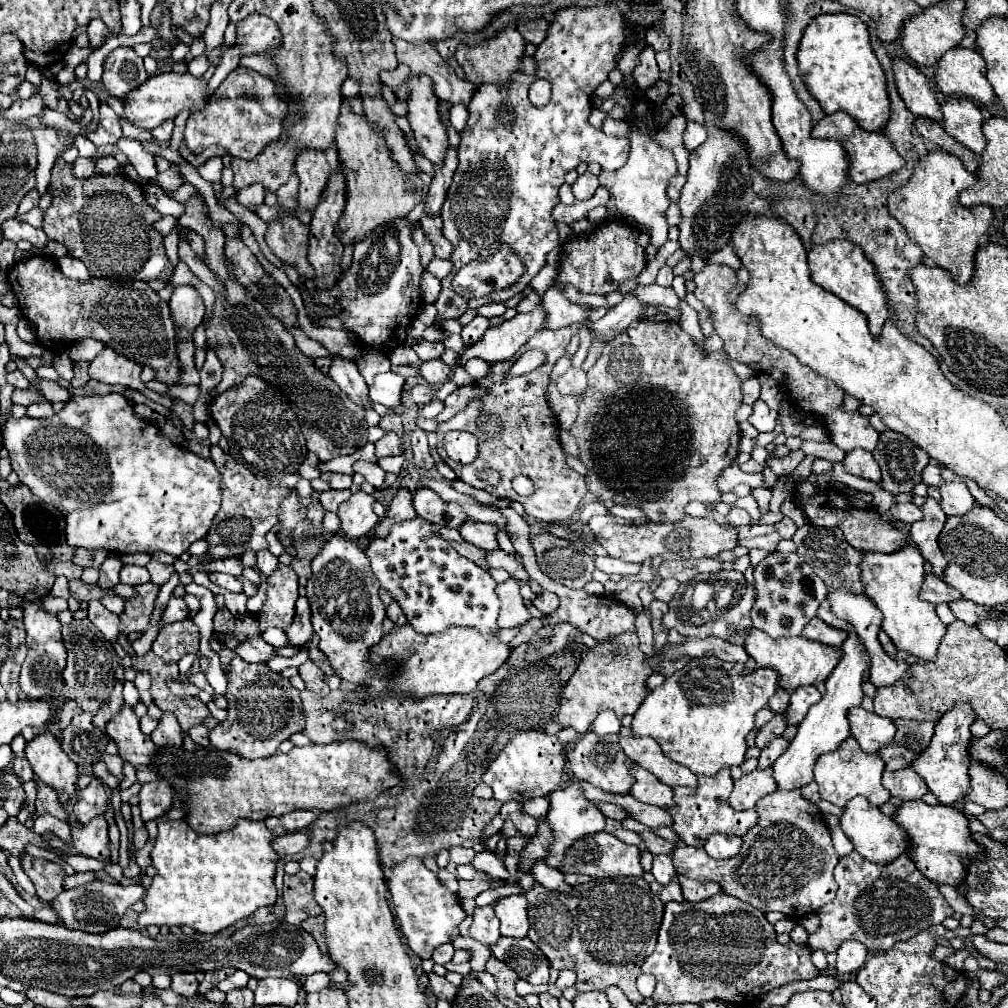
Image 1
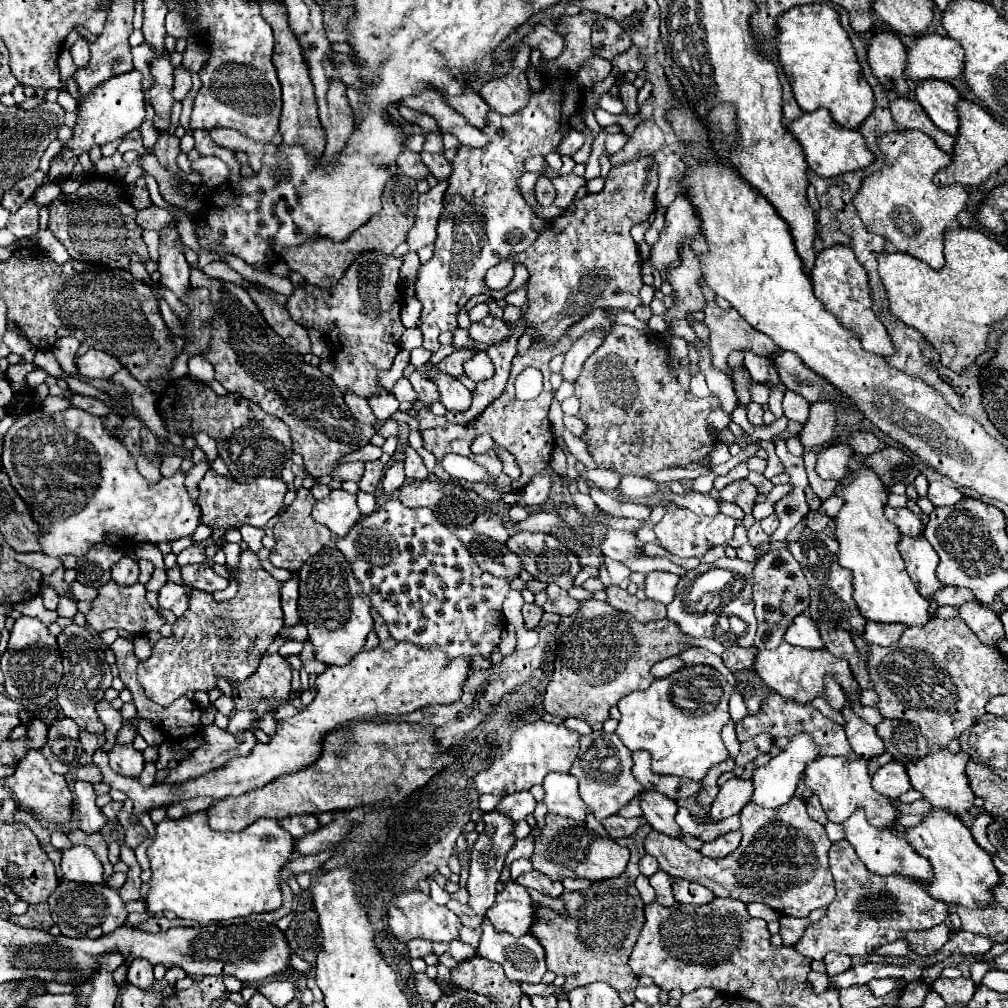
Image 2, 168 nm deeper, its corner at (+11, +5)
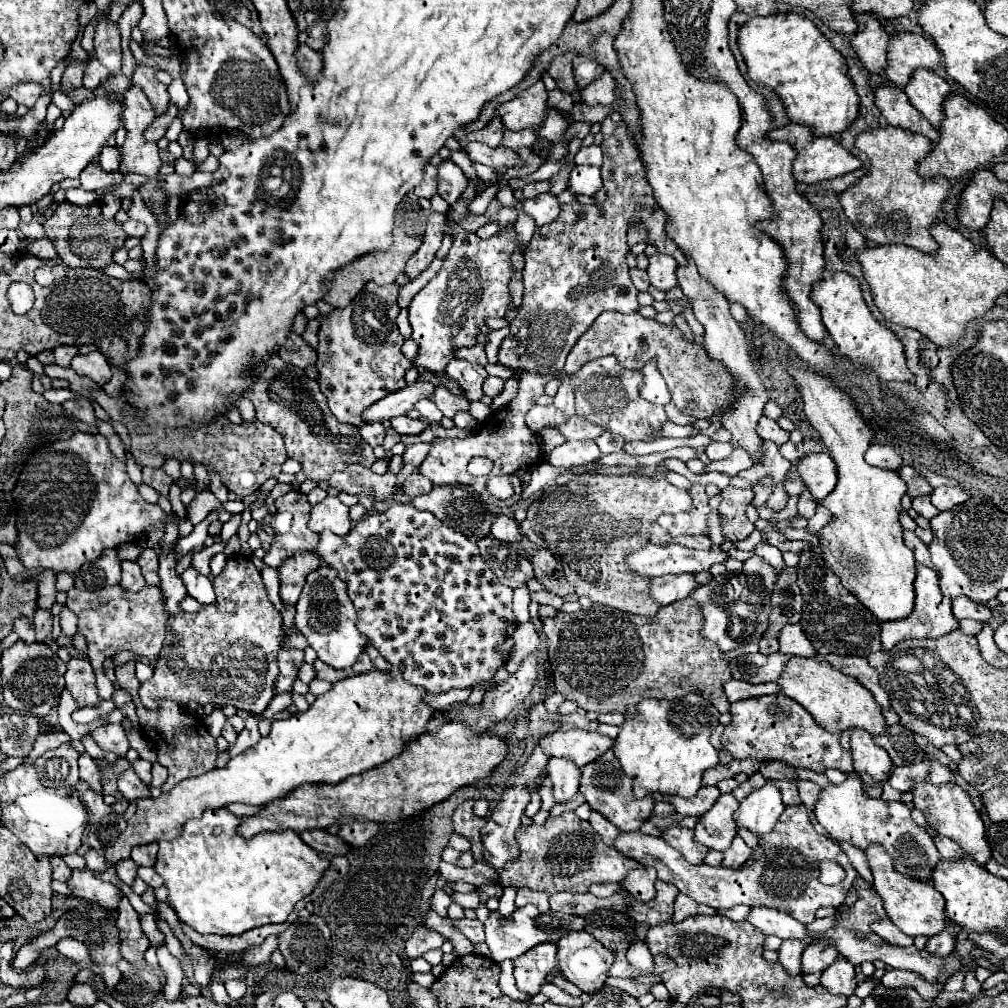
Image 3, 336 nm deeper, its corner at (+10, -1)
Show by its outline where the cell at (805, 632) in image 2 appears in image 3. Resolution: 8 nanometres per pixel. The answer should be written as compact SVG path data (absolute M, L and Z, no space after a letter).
M789 624L779 634L779 652L791 656L815 656L815 648L805 636L801 624Z

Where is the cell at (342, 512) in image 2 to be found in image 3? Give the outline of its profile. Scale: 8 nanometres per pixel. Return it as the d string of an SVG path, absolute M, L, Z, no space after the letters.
M327 496L323 502L319 502L311 508L309 528L319 534L323 530L331 530L337 536L345 536L351 530L349 508L339 498Z

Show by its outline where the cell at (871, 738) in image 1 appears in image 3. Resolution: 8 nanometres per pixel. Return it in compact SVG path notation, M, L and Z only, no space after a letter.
M859 728L851 732L851 752L855 772L859 772L867 784L883 782L889 776L889 770L893 768L891 758L881 746L873 742L869 732Z

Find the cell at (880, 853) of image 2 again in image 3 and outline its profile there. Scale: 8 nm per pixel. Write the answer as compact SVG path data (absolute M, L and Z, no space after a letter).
M877 842L869 844L863 852L865 852L869 868L873 872L873 888L883 898L883 906L885 906L889 920L901 932L905 932L909 936L935 936L935 934L943 932L943 928L945 928L945 902L943 902L943 896L935 890L933 882L909 878L909 876L897 872L887 850Z

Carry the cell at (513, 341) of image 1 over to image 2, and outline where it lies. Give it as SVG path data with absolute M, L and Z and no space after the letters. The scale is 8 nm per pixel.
M468 348L468 350L464 350L464 352L458 350L458 352L446 356L442 362L438 362L434 368L436 368L438 372L442 372L442 374L452 376L452 378L462 378L462 375L465 375L462 364L468 362L474 354L476 354L474 348Z

